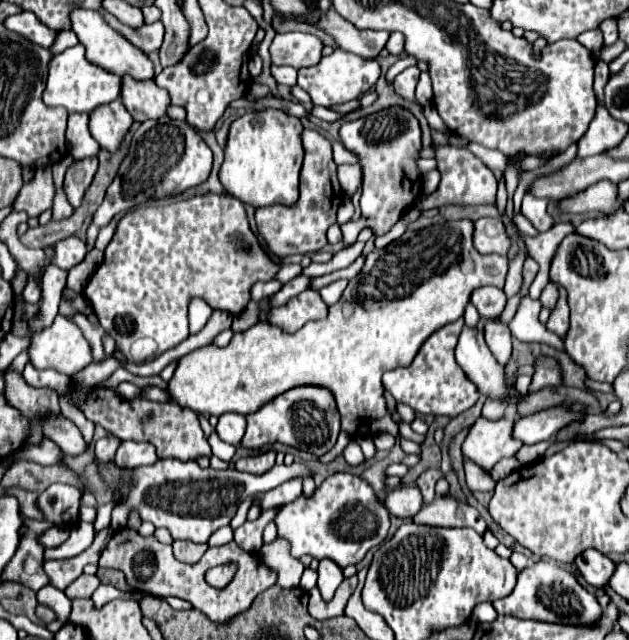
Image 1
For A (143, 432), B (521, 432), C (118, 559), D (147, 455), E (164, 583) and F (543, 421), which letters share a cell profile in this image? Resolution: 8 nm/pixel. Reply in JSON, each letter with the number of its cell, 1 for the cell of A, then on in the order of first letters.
{"A":1,"B":2,"C":3,"D":4,"E":3,"F":2}

